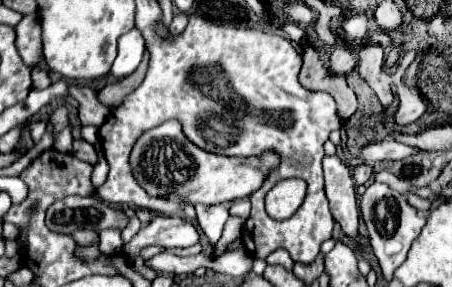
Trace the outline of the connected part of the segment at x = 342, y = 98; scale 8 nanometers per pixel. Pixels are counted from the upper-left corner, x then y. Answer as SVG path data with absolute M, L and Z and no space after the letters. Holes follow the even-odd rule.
M304 43L302 57L304 57L304 63L302 63L302 71L300 71L300 83L312 91L326 91L332 97L336 97L338 115L342 119L348 119L356 111L354 91L346 85L342 75L334 75L322 65L316 51L308 43ZM352 105L354 105L354 109L352 109Z

